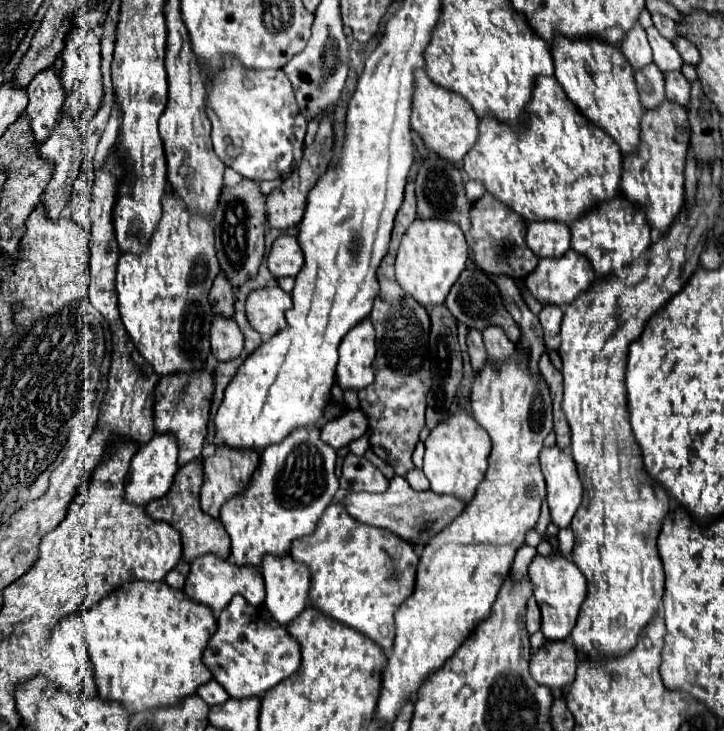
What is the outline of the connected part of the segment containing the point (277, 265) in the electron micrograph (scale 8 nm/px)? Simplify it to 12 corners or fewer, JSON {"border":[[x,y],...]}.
{"border":[[295,237],[273,241],[267,267],[273,277],[295,277],[303,251]]}

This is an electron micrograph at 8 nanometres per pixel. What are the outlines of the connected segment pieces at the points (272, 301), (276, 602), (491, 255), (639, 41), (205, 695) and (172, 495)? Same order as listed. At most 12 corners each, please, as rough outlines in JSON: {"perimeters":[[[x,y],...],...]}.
{"perimeters":[[[281,287],[255,289],[247,321],[263,339],[285,327],[291,295]],[[263,559],[265,605],[281,625],[307,607],[311,573]],[[485,193],[467,241],[491,275],[525,279],[539,257],[527,223]],[[639,21],[623,39],[621,51],[633,69],[651,61],[651,47]],[[215,679],[199,687],[197,695],[209,705],[229,699]],[[201,459],[177,471],[167,495],[145,505],[181,531],[183,559],[227,559],[223,523],[201,511]]]}

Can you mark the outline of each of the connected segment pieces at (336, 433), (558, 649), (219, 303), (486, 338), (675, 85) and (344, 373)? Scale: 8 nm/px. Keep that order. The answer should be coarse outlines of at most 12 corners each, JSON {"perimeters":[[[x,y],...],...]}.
{"perimeters":[[[349,409],[321,427],[333,449],[347,447],[367,431],[367,415]],[[569,639],[547,641],[531,655],[531,675],[563,689],[579,655]],[[221,273],[209,301],[213,313],[233,317],[233,287]],[[485,327],[483,343],[491,361],[505,361],[515,343],[501,327]],[[679,71],[665,75],[669,101],[685,105],[691,85]],[[357,323],[339,345],[337,383],[373,383],[375,329]]]}

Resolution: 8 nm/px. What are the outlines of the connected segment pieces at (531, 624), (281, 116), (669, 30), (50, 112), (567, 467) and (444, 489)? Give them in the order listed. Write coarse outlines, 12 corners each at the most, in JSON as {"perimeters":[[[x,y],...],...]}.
{"perimeters":[[[535,599],[527,605],[527,631],[535,633],[541,629],[541,611]],[[231,55],[205,107],[225,167],[281,177],[307,121],[283,69]],[[653,15],[653,23],[669,41],[677,35],[675,21]],[[53,69],[27,87],[35,143],[41,145],[59,121],[65,99]],[[557,445],[541,451],[553,523],[569,527],[583,499],[575,461]],[[463,409],[425,441],[431,491],[469,503],[491,441]]]}

